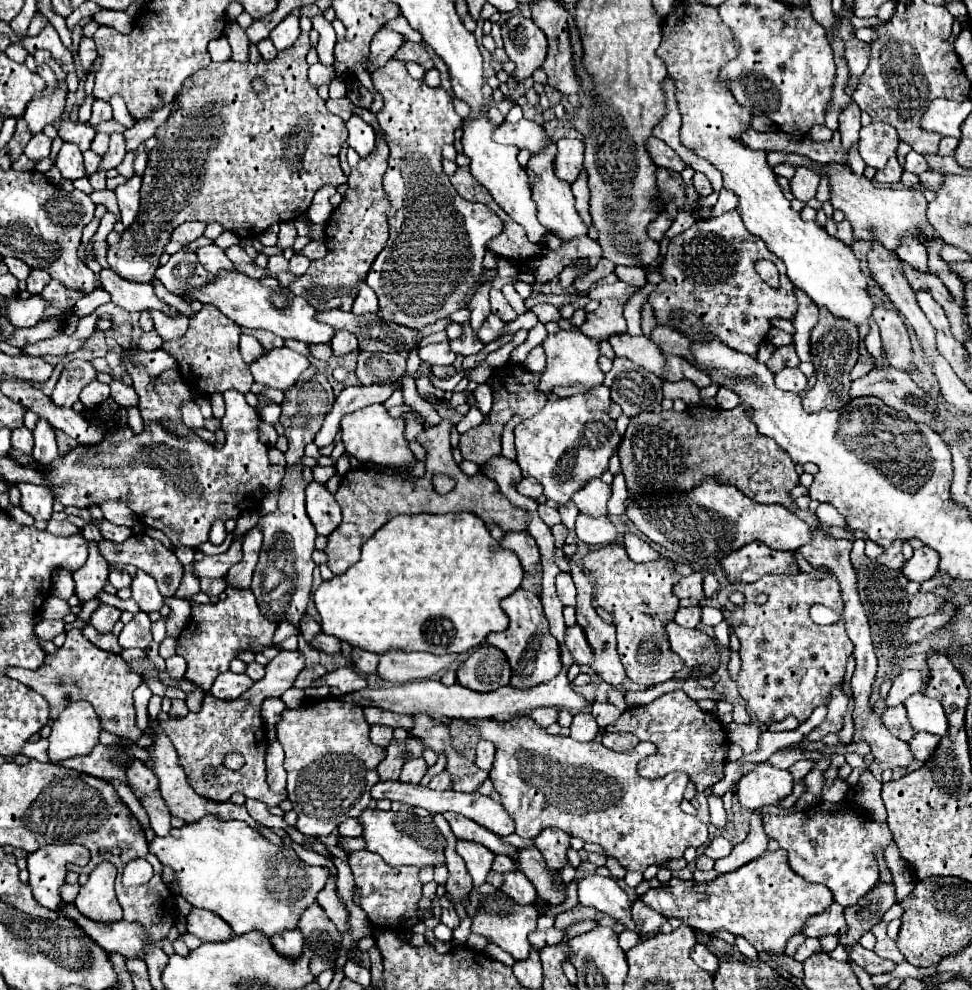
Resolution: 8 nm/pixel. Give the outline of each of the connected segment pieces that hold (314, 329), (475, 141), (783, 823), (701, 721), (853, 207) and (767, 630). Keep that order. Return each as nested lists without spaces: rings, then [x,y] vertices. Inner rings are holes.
[[[226,271],[226,273],[218,273],[214,281],[210,281],[204,287],[194,287],[194,289],[178,289],[178,293],[182,293],[182,297],[192,303],[192,301],[200,301],[202,305],[214,305],[220,313],[224,313],[226,317],[230,317],[236,325],[240,327],[250,327],[250,329],[266,329],[276,333],[282,339],[300,339],[304,343],[328,343],[334,335],[332,327],[322,325],[314,319],[314,307],[294,295],[290,289],[286,287],[264,287],[258,279],[250,279],[240,271]]]
[[[484,117],[474,119],[466,125],[464,135],[462,135],[462,143],[464,143],[464,155],[468,155],[470,161],[470,171],[472,175],[480,181],[480,185],[484,185],[492,199],[516,221],[524,227],[528,239],[540,247],[546,247],[546,237],[552,235],[550,229],[542,227],[536,219],[536,205],[532,201],[532,191],[528,185],[528,177],[524,167],[520,167],[518,163],[518,149],[510,147],[510,145],[498,145],[492,141],[492,133],[494,133],[494,125],[490,125],[490,121]]]
[[[848,801],[818,803],[806,811],[788,811],[782,815],[764,815],[764,831],[776,839],[788,853],[788,865],[812,883],[822,883],[832,891],[834,903],[852,907],[864,897],[878,881],[878,863],[874,851],[886,849],[892,843],[892,833],[886,823],[874,821],[870,815],[860,813]]]
[[[680,689],[666,693],[664,697],[658,697],[644,707],[626,709],[610,725],[610,731],[628,731],[640,741],[650,741],[656,745],[656,757],[646,757],[646,761],[638,763],[638,773],[646,779],[663,777],[673,771],[684,771],[696,785],[696,791],[704,791],[724,777],[724,761],[730,747],[726,731],[716,715],[702,711],[696,701],[692,701]]]
[[[828,163],[824,169],[826,177],[828,177],[828,185],[830,185],[830,203],[834,209],[840,209],[844,212],[845,219],[850,221],[854,233],[855,240],[870,240],[870,233],[874,231],[876,237],[880,239],[882,245],[886,245],[888,249],[898,249],[900,237],[904,233],[910,233],[914,237],[918,237],[920,233],[924,237],[936,237],[936,231],[930,227],[930,223],[926,221],[926,199],[920,191],[914,189],[890,189],[890,187],[874,187],[870,179],[866,179],[864,175],[856,175],[848,165],[838,165],[838,163]]]
[[[820,569],[818,571],[826,571],[828,577],[826,579],[814,579],[808,573],[798,573],[798,575],[764,575],[762,579],[758,579],[756,583],[748,583],[748,585],[734,585],[728,583],[726,587],[722,587],[718,591],[718,603],[730,611],[730,625],[740,641],[740,673],[736,677],[736,687],[740,691],[740,695],[744,697],[746,705],[750,707],[750,711],[754,713],[756,721],[762,725],[770,725],[774,721],[782,721],[788,715],[794,715],[800,723],[804,723],[810,713],[818,707],[818,705],[826,705],[830,699],[830,689],[838,683],[842,683],[844,679],[844,667],[846,667],[846,659],[852,655],[854,645],[846,635],[844,629],[844,621],[836,621],[834,625],[826,625],[820,627],[810,619],[810,607],[820,603],[826,605],[830,609],[834,609],[838,615],[842,615],[844,603],[842,603],[842,595],[840,595],[840,585],[834,577],[832,571],[828,569]],[[732,591],[740,591],[744,593],[746,603],[744,605],[734,605],[730,603],[728,595]],[[760,593],[768,593],[768,603],[766,605],[756,605],[754,599]]]

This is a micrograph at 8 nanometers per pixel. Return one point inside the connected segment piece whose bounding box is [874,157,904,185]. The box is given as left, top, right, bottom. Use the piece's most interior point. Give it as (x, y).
(893, 172)

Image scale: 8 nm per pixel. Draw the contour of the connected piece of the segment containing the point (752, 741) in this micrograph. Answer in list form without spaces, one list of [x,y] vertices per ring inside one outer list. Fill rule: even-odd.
[[[750,723],[748,725],[726,725],[726,729],[730,729],[730,741],[740,745],[744,749],[744,753],[752,753],[758,747],[758,739],[760,739],[761,731],[759,726]]]

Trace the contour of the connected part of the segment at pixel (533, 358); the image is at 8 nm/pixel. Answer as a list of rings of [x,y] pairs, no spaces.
[[[538,345],[538,347],[534,347],[534,349],[530,351],[528,361],[526,361],[526,367],[528,367],[530,371],[540,371],[540,369],[542,369],[542,365],[544,365],[544,361],[546,361],[544,349]]]

